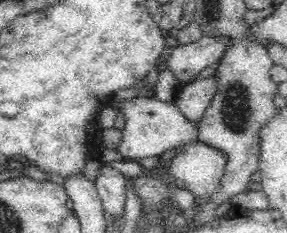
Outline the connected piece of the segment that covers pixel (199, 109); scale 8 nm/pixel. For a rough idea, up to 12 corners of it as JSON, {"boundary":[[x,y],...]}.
{"boundary":[[218,77],[197,78],[179,88],[176,104],[198,123],[213,100]]}

